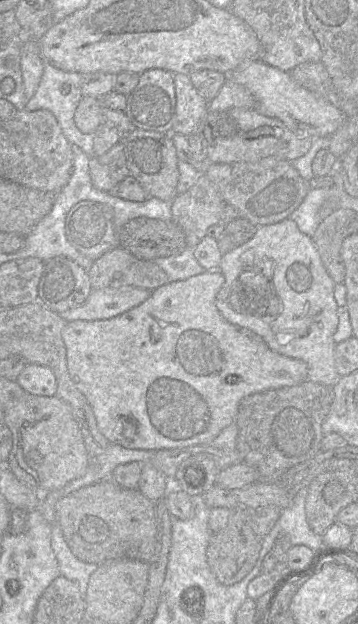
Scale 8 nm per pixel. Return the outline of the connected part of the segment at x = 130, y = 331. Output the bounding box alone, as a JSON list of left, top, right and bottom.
[62,270,308,450]

